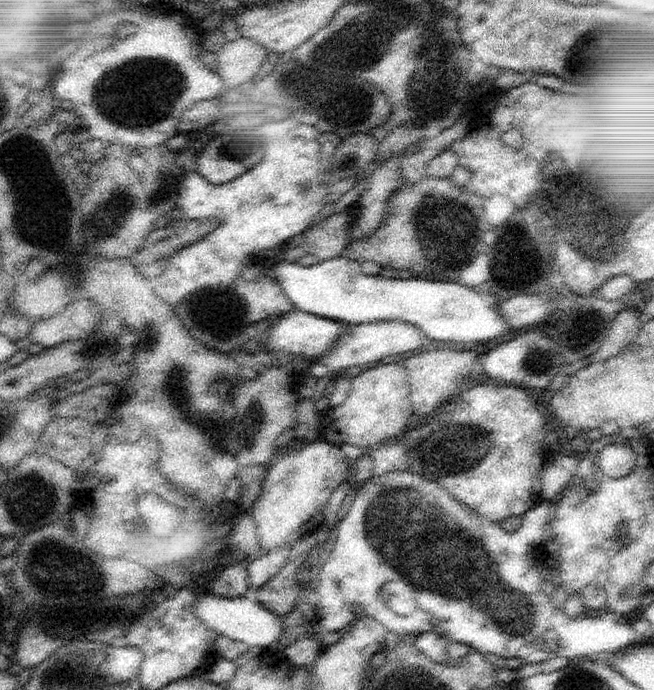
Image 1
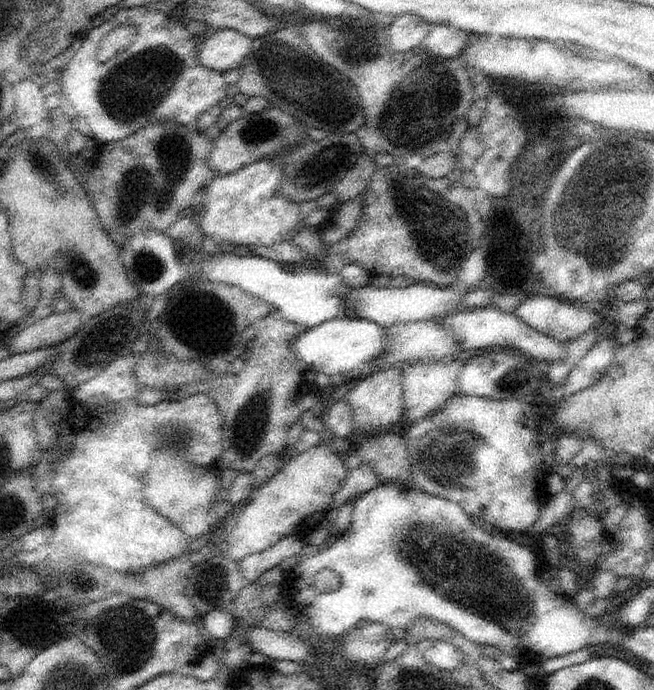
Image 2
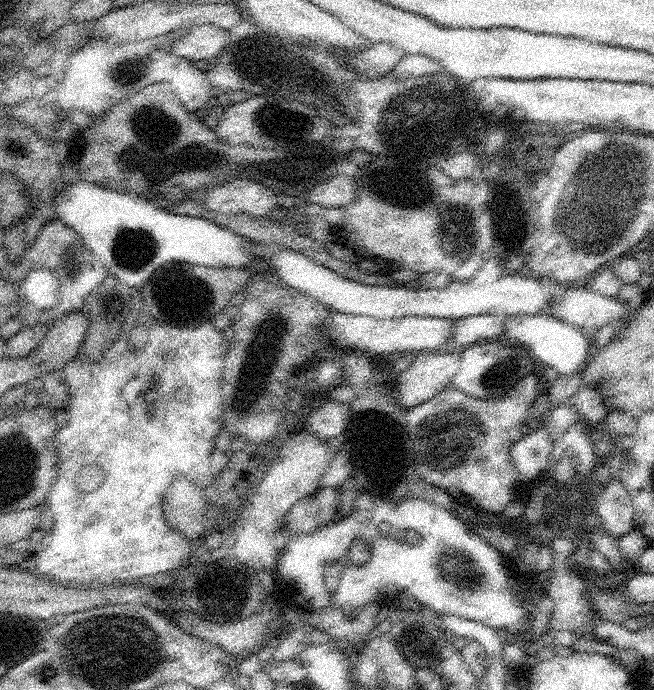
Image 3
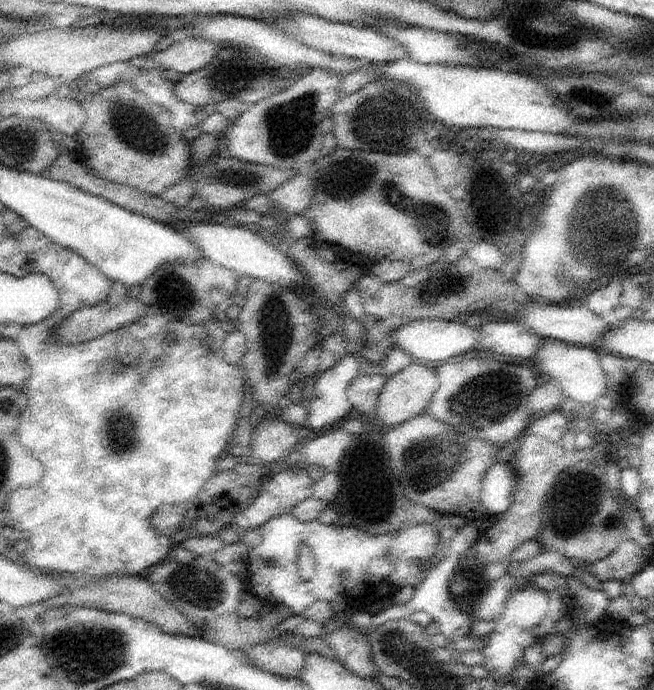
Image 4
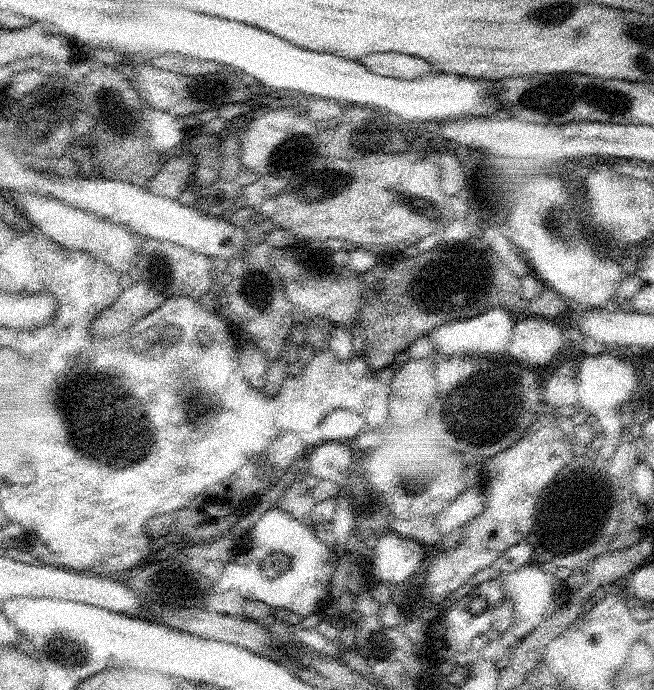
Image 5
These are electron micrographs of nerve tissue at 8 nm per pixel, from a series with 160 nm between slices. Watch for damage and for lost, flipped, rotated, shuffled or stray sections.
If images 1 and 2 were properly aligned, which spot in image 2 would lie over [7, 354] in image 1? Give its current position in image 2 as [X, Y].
[13, 355]

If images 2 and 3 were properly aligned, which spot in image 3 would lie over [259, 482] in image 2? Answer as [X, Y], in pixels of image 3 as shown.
[257, 464]

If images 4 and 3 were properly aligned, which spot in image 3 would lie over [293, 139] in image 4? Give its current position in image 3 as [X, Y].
[300, 137]

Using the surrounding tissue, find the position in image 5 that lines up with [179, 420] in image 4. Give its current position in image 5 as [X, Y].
[183, 419]

